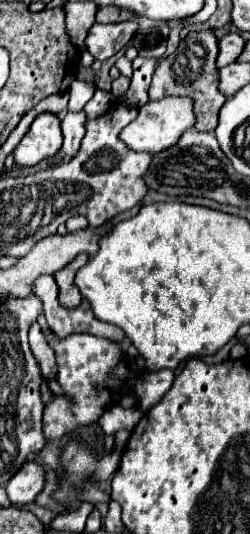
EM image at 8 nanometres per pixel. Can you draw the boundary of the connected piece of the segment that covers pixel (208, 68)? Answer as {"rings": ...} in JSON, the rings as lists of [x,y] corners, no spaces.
{"rings":[[[213,30],[205,32],[191,32],[185,40],[181,40],[181,46],[169,54],[167,58],[161,58],[161,62],[155,68],[153,82],[149,86],[149,100],[159,100],[165,96],[189,96],[193,98],[193,112],[195,112],[195,130],[199,132],[213,132],[217,126],[217,114],[219,108],[225,102],[225,96],[217,90],[219,84],[219,70],[215,66],[217,58],[217,38],[213,36]]]}

